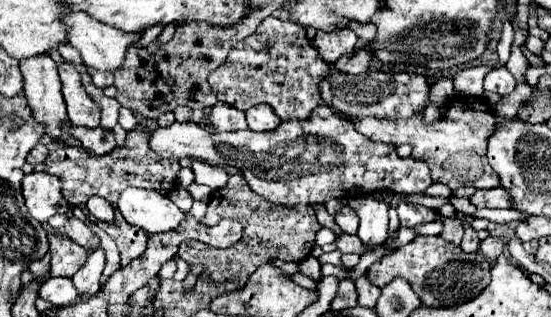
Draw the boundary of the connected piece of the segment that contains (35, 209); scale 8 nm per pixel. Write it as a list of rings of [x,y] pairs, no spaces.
[[[32,172],[22,178],[22,196],[32,218],[46,222],[54,214],[66,214],[70,204],[60,192],[60,180],[46,172]]]

